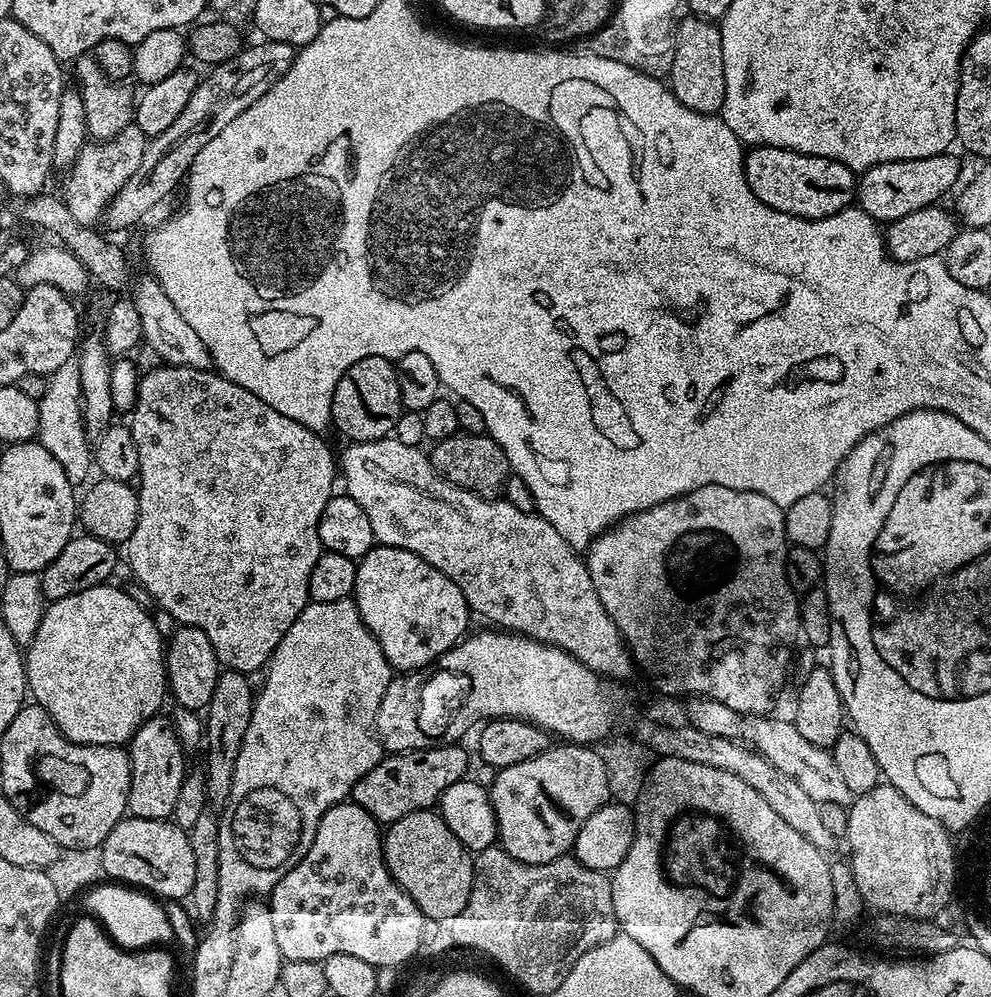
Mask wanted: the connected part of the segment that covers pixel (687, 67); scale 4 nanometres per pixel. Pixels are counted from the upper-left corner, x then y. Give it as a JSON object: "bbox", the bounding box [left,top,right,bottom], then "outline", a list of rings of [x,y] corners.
{"bbox":[670,14,726,116],"outline":[[[688,14],[676,25],[670,87],[678,102],[682,102],[682,106],[690,110],[710,116],[723,109],[726,78],[722,62],[722,34],[719,23],[705,20],[703,16]]]}

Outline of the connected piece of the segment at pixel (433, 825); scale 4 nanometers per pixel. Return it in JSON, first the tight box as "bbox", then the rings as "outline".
{"bbox":[382,808,473,921],"outline":[[[423,808],[387,825],[382,836],[384,861],[396,885],[408,895],[424,915],[425,921],[451,920],[466,906],[472,889],[473,857],[454,838],[439,811]]]}

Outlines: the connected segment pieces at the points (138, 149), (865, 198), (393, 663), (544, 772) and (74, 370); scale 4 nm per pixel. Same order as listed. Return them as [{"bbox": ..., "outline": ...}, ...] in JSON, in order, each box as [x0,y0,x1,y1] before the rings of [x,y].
[{"bbox":[62,122,146,225],"outline":[[[133,122],[127,124],[113,139],[85,143],[78,158],[67,169],[64,180],[62,199],[66,210],[78,222],[95,225],[108,209],[108,202],[126,186],[126,178],[138,170],[138,162],[142,162],[146,137]]]},{"bbox":[855,151,960,222],"outline":[[[951,151],[930,158],[914,158],[898,162],[882,162],[859,173],[855,203],[863,212],[878,222],[891,222],[914,214],[914,210],[933,207],[952,187],[955,189],[956,175],[960,164]]]},{"bbox":[352,544,470,674],"outline":[[[380,544],[361,556],[352,596],[389,666],[400,674],[427,669],[469,631],[470,609],[462,590],[430,562],[405,548]]]},{"bbox":[490,742,610,864],"outline":[[[560,742],[534,758],[526,758],[526,762],[499,769],[490,783],[499,847],[523,864],[545,864],[569,855],[582,822],[586,822],[586,818],[590,818],[610,796],[605,757],[596,751],[592,746]]]},{"bbox":[38,359,94,486],"outline":[[[70,359],[48,377],[46,394],[38,401],[38,442],[50,450],[58,461],[58,466],[66,470],[66,478],[73,486],[80,483],[94,472],[94,448],[84,430],[84,419],[80,409],[80,366],[75,359]]]}]

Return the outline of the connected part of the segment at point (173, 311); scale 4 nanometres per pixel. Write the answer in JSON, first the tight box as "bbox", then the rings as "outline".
{"bbox":[130,274,213,371],"outline":[[[145,274],[141,280],[136,280],[132,284],[130,299],[138,310],[138,318],[142,318],[143,343],[148,344],[148,348],[156,356],[161,356],[165,365],[174,368],[193,368],[194,370],[209,371],[213,367],[210,350],[206,350],[206,342],[198,338],[198,333],[191,328],[190,322],[178,314],[178,306],[170,302],[170,294],[162,290],[162,286],[157,282],[155,276]]]}

